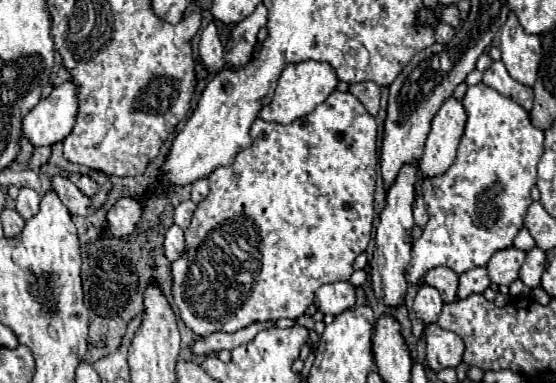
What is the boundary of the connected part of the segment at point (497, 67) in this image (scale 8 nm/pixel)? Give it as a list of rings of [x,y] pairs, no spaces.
[[[494,61],[494,63],[490,65],[490,69],[484,71],[484,83],[486,83],[488,87],[496,89],[498,93],[502,93],[504,97],[514,99],[514,101],[516,101],[520,107],[524,107],[526,111],[532,109],[532,97],[534,97],[534,95],[532,95],[532,89],[526,87],[526,85],[522,85],[522,83],[518,83],[518,81],[514,81],[514,79],[508,75],[508,71],[506,71],[506,67],[504,67],[502,61]]]

